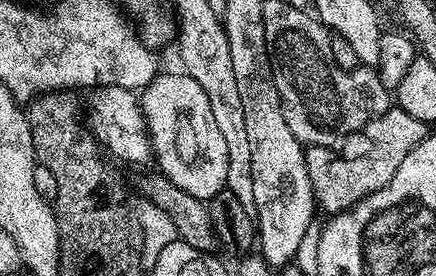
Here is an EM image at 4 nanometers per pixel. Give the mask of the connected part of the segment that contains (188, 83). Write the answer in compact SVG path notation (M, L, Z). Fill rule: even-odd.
M184 71L158 74L140 93L141 114L146 133L153 147L153 160L158 164L160 175L163 175L179 190L186 191L198 200L207 202L215 194L226 191L227 182L227 142L221 136L203 94L203 86L195 78L185 75Z

